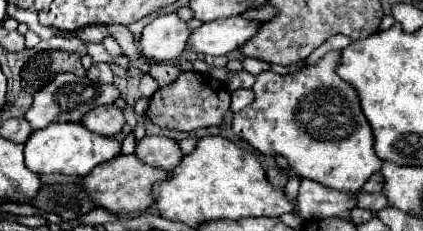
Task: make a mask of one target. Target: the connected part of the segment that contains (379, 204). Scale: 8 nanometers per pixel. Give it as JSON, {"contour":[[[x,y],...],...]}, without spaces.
{"contour":[[[358,192],[358,208],[366,208],[370,212],[378,212],[388,206],[388,200],[384,194],[368,194],[368,192]]]}

